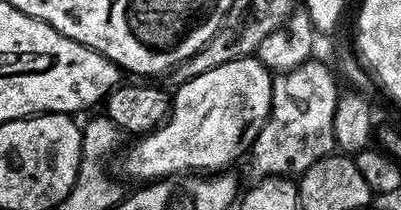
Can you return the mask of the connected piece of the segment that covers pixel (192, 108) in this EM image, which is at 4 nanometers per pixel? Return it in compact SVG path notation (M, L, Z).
M249 56L218 64L202 76L194 76L188 82L175 87L170 98L170 113L151 134L135 139L136 142L124 154L124 174L128 178L137 178L140 184L148 184L152 178L168 178L171 174L183 175L185 172L224 172L231 162L249 153L252 141L264 127L265 120L272 107L273 75L268 67L261 64L259 57Z

